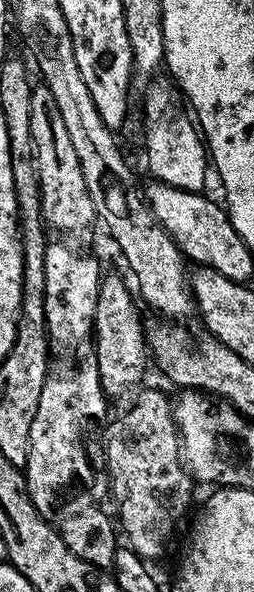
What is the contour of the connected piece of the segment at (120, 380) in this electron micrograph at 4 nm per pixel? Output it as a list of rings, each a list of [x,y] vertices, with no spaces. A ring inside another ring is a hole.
[[[106,275],[102,278],[96,299],[92,356],[98,364],[102,392],[110,399],[122,397],[125,393],[133,394],[143,384],[141,381],[142,376],[146,373],[146,361],[148,365],[144,321],[138,318],[138,309],[134,306],[136,297],[132,289],[131,293],[124,278]]]

